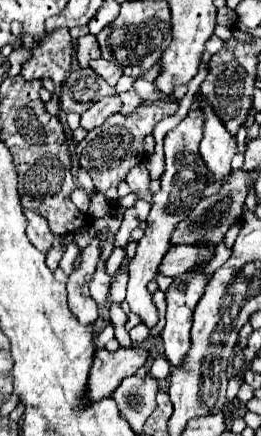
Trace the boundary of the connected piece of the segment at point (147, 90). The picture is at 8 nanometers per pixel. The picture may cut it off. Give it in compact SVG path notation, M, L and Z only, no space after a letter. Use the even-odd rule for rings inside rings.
M137 78L135 82L133 82L133 90L145 100L145 98L167 98L167 96L161 96L161 94L157 94L157 90L153 90L153 84L149 84L145 78Z

